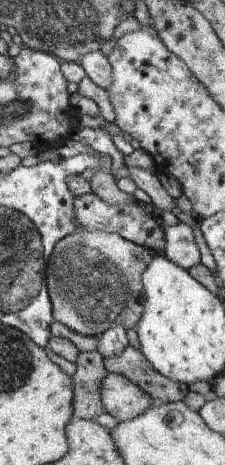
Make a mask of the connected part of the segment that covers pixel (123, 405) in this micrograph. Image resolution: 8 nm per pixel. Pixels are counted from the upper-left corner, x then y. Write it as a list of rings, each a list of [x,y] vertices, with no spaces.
[[[111,372],[101,381],[101,403],[105,407],[104,412],[113,415],[119,422],[135,419],[156,404],[137,383]]]

